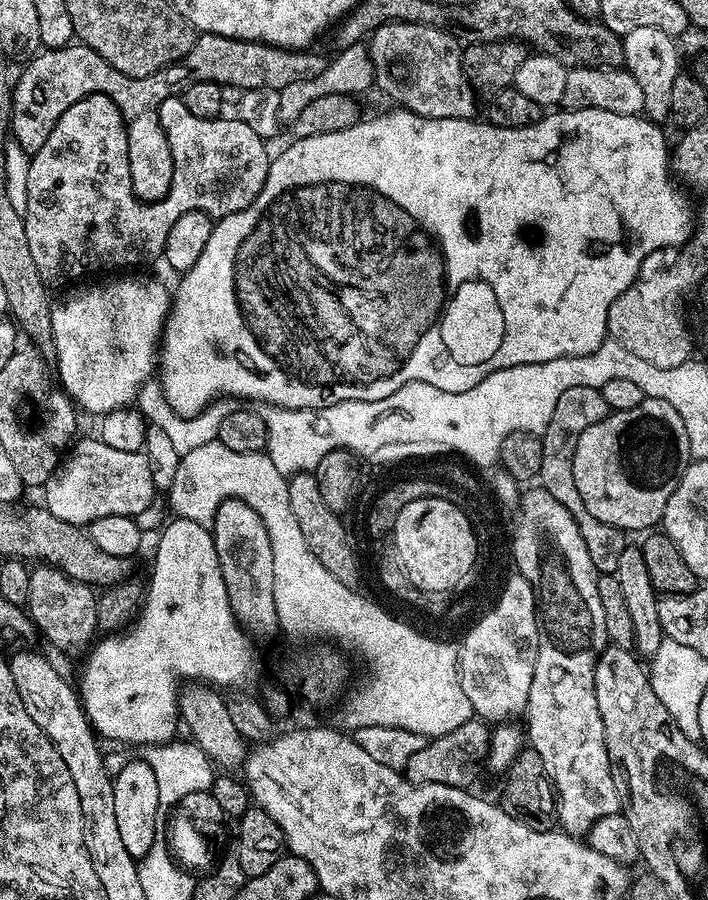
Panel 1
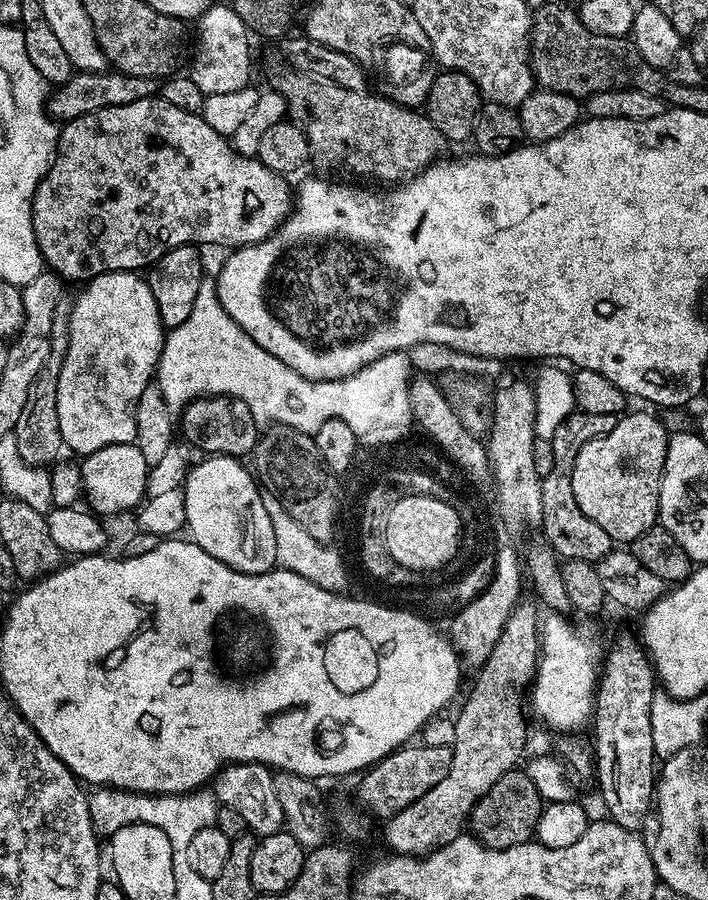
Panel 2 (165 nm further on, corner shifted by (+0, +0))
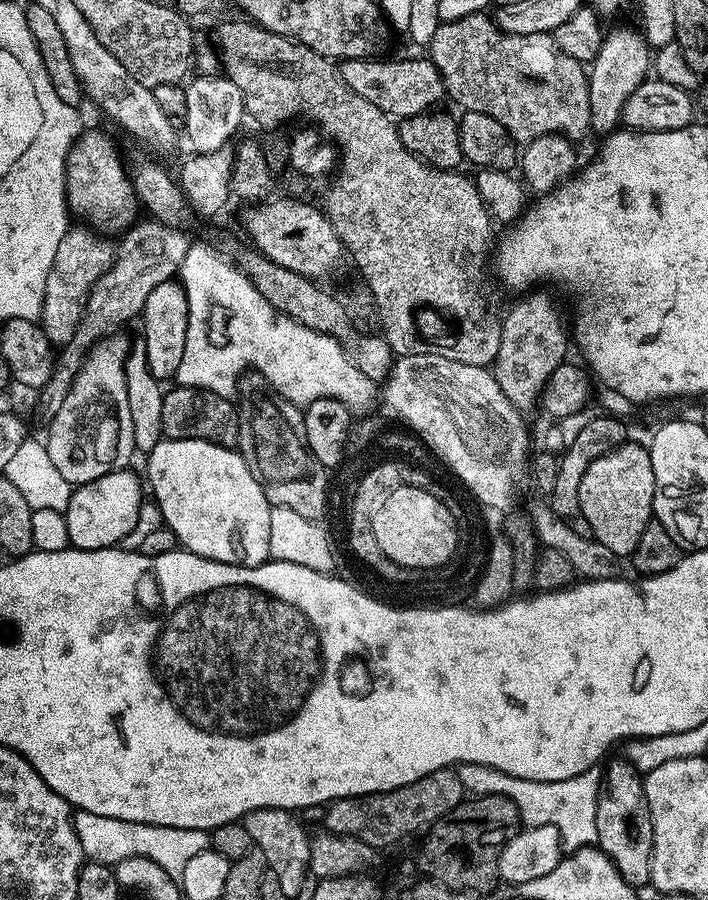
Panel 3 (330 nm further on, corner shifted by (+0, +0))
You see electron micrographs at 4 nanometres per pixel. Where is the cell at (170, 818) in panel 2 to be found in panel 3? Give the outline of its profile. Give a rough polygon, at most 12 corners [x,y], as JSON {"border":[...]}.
{"border":[[81,811],[84,855],[115,866],[146,856],[167,873],[210,847],[202,830]]}

